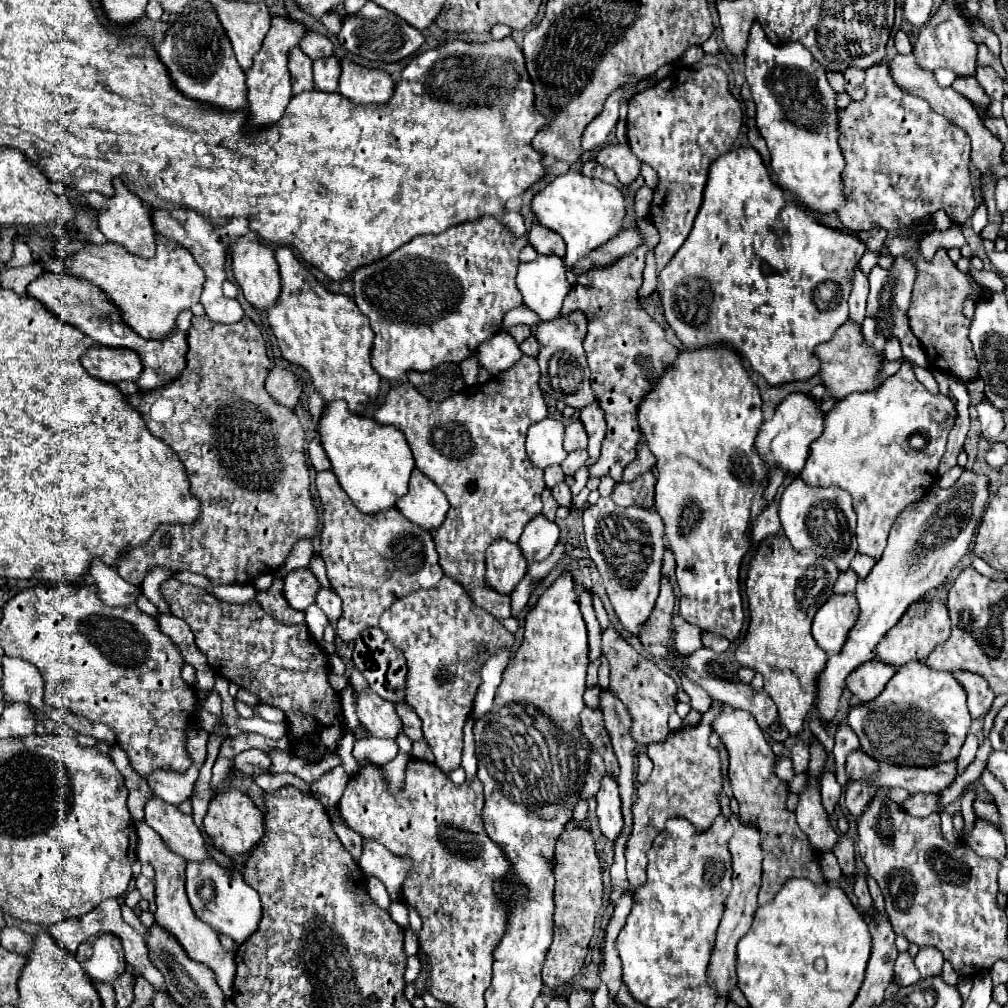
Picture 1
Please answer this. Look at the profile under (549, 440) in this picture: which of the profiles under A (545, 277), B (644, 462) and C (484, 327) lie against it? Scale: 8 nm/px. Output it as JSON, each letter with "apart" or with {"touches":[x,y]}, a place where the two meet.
{"A":"apart","B":"apart","C":"apart"}

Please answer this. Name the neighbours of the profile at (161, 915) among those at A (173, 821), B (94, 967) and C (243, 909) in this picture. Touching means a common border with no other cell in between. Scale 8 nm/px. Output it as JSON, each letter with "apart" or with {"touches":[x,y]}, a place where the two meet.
{"A":{"touches":[164,841]},"B":"apart","C":{"touches":[191,906]}}

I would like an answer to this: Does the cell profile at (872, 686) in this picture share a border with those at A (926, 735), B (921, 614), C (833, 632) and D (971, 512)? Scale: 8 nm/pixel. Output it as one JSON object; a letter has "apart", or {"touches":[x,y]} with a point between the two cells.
{"A":{"touches":[882,689]},"B":{"touches":[887,663]},"C":"apart","D":{"touches":[855,669]}}

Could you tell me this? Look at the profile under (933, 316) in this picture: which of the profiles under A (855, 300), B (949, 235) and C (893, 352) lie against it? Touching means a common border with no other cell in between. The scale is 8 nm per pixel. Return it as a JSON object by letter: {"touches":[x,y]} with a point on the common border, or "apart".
{"A":"apart","B":{"touches":[933,254]},"C":"apart"}

